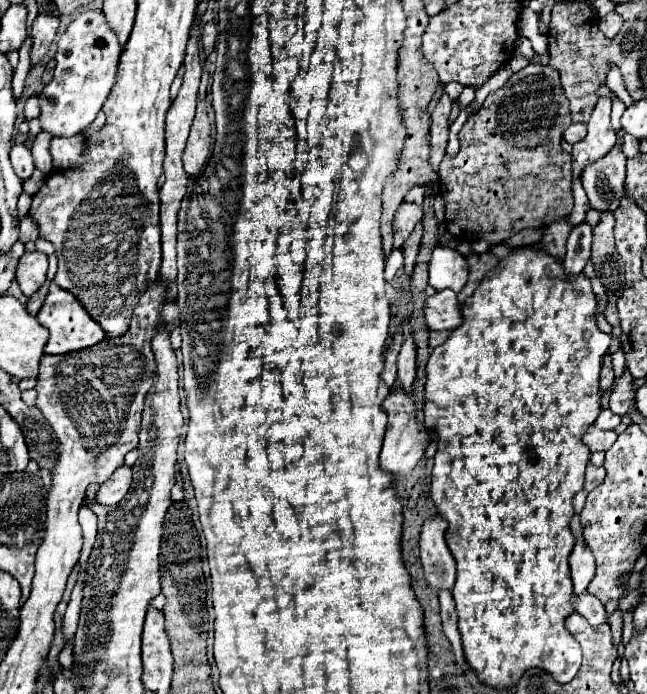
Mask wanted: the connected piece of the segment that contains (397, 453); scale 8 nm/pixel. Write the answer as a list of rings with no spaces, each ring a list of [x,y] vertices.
[[[400,390],[390,392],[390,396],[384,402],[384,412],[387,415],[387,426],[380,452],[380,468],[396,478],[402,478],[408,476],[412,468],[418,464],[418,460],[424,456],[424,446],[430,440],[430,432],[418,426],[418,418],[414,414],[414,400]]]

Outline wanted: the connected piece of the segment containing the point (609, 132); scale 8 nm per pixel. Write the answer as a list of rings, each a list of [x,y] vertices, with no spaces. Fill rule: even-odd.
[[[600,96],[594,112],[588,120],[588,134],[584,140],[574,144],[572,150],[572,172],[574,176],[580,176],[586,164],[600,160],[604,154],[610,152],[612,144],[616,142],[616,132],[610,124],[610,108],[612,102],[606,96]]]

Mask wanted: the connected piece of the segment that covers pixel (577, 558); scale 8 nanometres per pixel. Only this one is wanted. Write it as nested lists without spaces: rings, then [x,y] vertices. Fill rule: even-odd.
[[[580,536],[574,544],[574,550],[570,554],[570,570],[572,570],[572,582],[574,582],[574,594],[582,594],[588,586],[588,582],[594,576],[594,556],[588,552],[584,538]]]

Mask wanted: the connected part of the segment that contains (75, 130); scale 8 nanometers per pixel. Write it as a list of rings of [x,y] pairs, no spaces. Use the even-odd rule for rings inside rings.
[[[82,10],[74,14],[68,30],[62,34],[56,52],[56,68],[50,84],[40,94],[40,126],[52,138],[72,138],[90,126],[100,112],[114,76],[122,48],[116,34],[108,28],[102,10]]]

